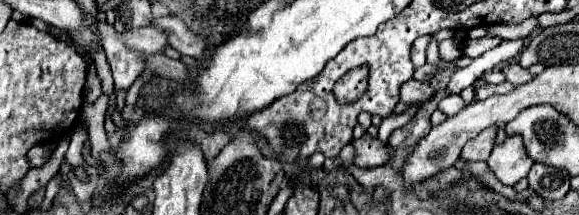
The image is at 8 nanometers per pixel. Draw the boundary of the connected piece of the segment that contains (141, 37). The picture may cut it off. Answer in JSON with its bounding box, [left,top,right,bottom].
[91,19,167,89]

